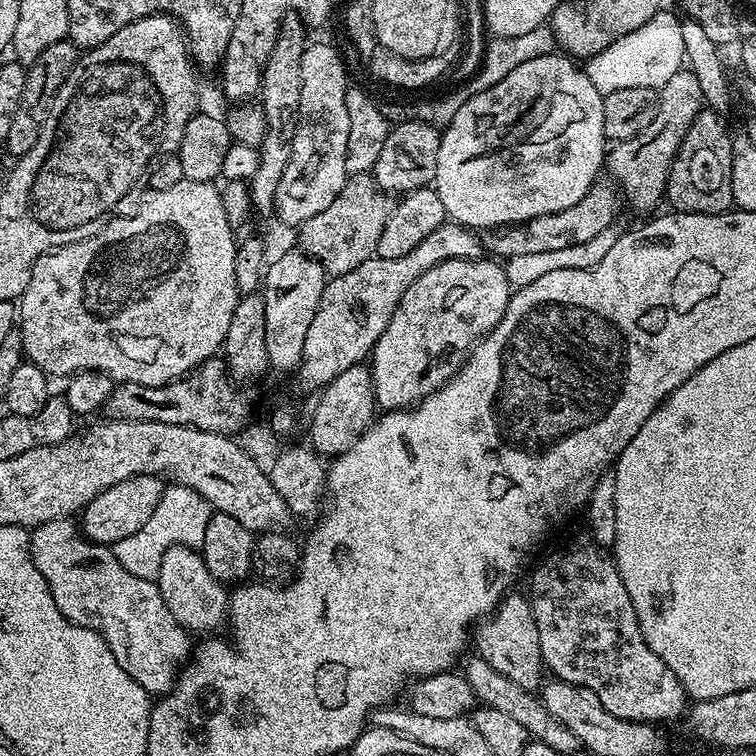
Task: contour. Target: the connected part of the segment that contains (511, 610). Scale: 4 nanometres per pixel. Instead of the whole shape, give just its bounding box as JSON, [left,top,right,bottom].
[474,594,546,692]

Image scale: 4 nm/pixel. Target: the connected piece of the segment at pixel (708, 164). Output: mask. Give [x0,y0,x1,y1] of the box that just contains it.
[666,110,733,214]

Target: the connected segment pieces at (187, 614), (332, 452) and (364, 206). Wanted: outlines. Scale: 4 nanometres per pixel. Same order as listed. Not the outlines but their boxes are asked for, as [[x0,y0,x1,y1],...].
[[156,544,230,634],[308,362,378,458],[299,175,393,277]]

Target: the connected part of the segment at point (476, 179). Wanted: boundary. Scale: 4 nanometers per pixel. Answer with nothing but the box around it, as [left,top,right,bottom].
[434,54,606,230]

